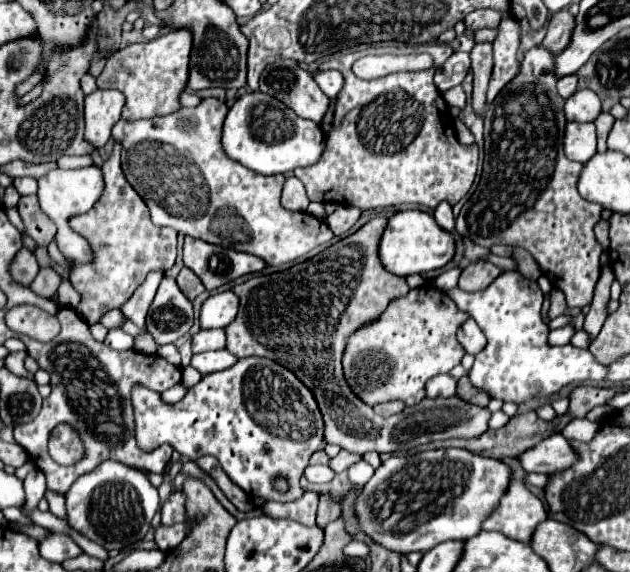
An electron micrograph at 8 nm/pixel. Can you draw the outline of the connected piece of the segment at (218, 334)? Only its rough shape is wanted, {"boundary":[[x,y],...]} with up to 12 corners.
{"boundary":[[223,328],[201,330],[193,336],[193,352],[225,348]]}

